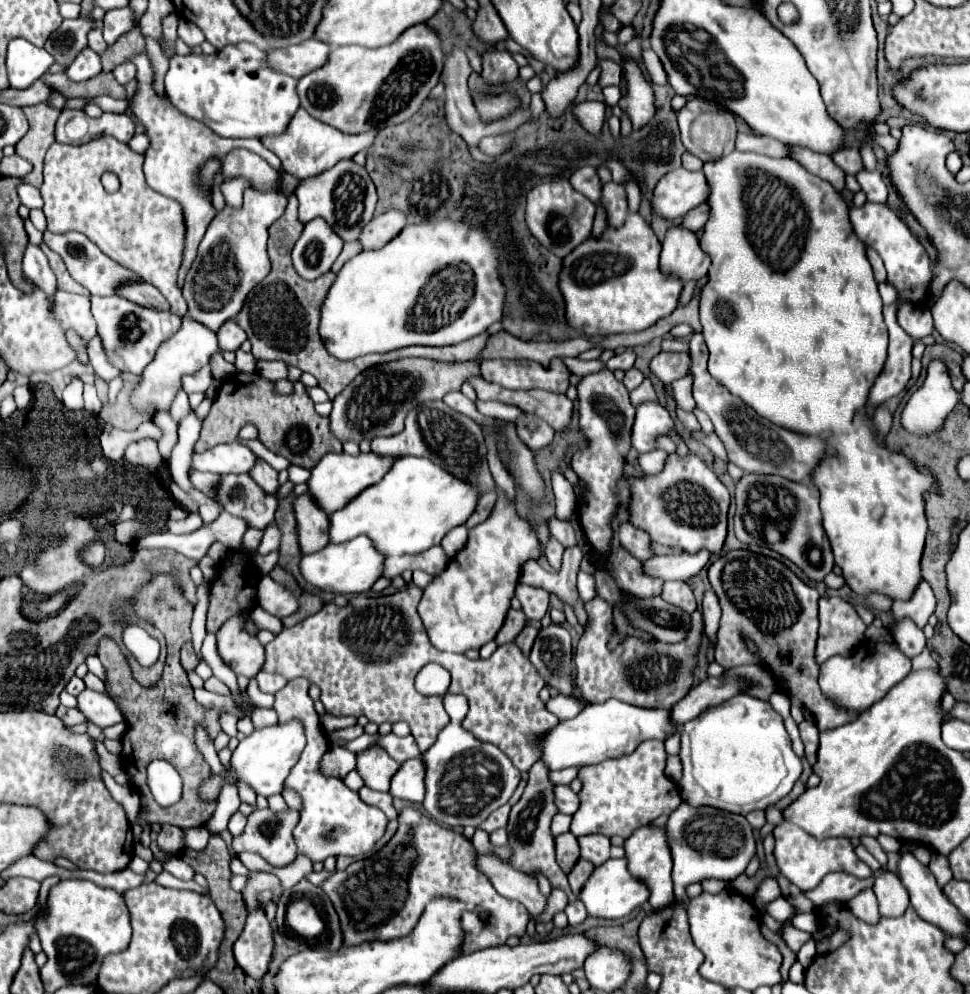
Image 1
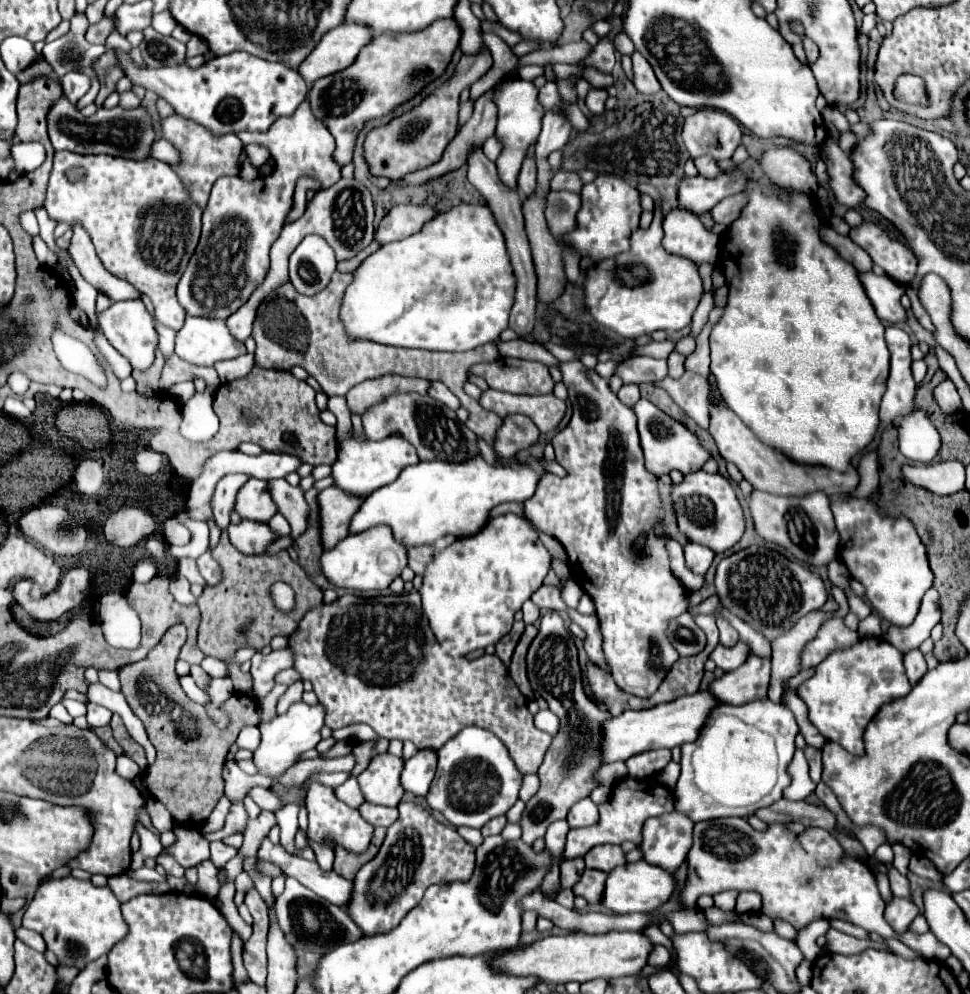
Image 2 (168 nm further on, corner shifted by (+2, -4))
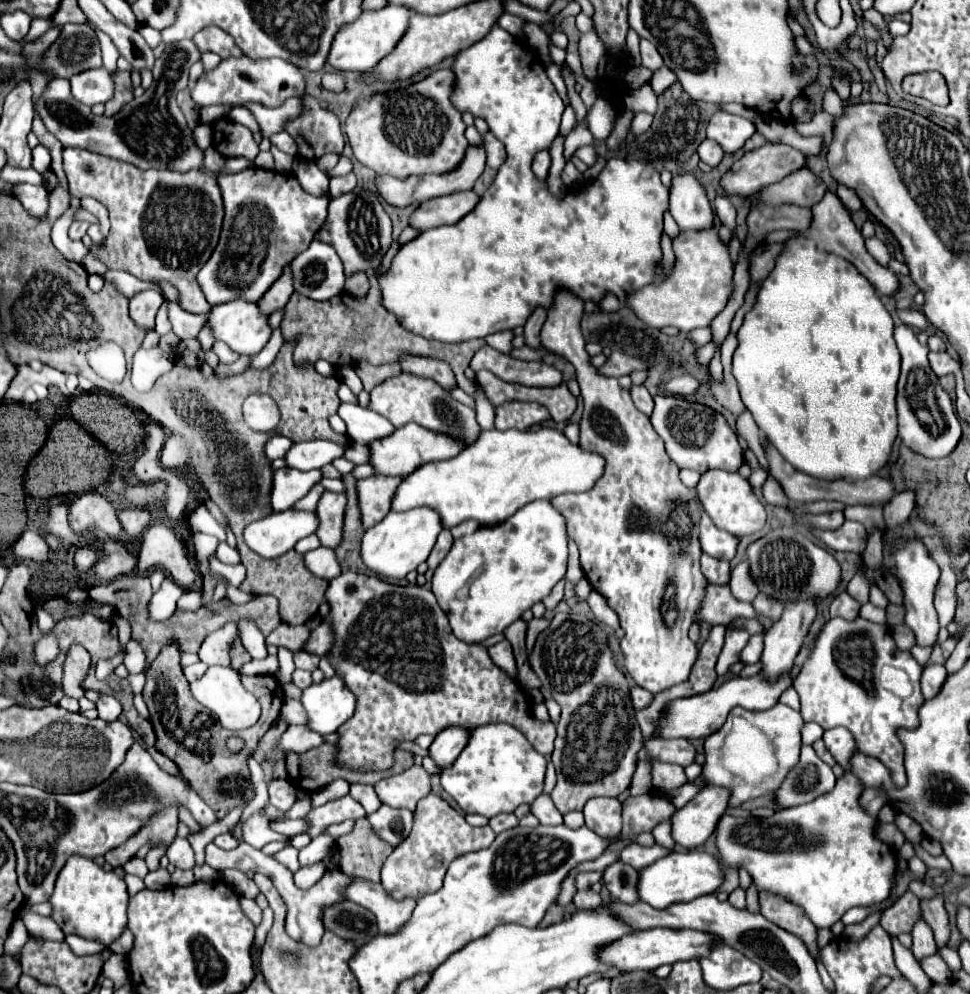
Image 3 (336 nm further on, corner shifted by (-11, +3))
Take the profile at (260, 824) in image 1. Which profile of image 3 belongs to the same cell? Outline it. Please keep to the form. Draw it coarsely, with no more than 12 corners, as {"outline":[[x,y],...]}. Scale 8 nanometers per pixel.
{"outline":[[351,877],[345,899],[377,917],[379,933],[395,933],[415,899],[393,901],[367,879]]}

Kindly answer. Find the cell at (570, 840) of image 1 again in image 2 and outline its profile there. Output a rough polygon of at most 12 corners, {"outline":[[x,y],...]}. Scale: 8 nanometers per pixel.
{"outline":[[584,860],[560,864],[562,888],[572,888],[584,872]]}

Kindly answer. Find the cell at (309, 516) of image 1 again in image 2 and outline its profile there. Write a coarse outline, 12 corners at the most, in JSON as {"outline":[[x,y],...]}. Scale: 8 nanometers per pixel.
{"outline":[[330,486],[318,500],[322,544],[330,550],[350,534],[364,498]]}

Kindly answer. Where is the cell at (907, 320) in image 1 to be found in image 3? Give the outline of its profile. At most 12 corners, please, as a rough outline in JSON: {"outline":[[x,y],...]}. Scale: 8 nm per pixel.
{"outline":[[835,193],[813,211],[811,237],[847,259],[881,295],[901,287],[893,269],[867,253],[863,235]]}

